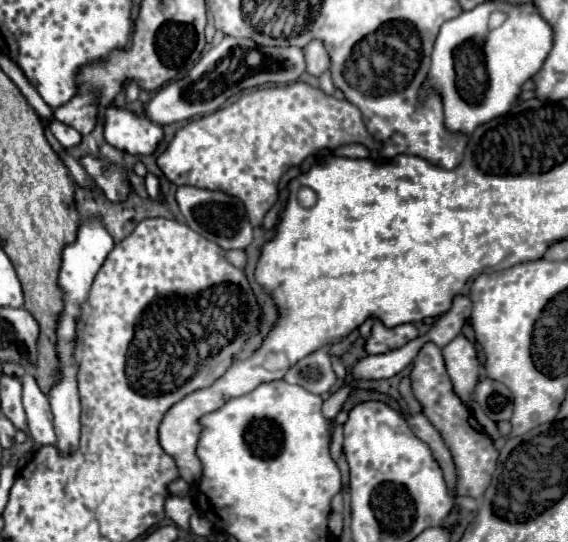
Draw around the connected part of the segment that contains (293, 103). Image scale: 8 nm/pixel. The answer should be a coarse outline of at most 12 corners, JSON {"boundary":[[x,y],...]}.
{"boundary":[[305,82],[179,128],[157,166],[229,192],[253,228],[321,150],[381,150],[361,112]]}

